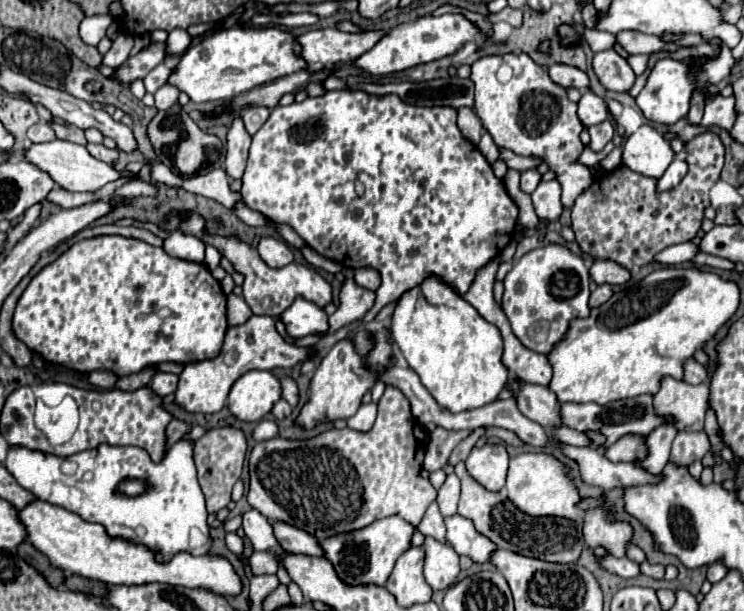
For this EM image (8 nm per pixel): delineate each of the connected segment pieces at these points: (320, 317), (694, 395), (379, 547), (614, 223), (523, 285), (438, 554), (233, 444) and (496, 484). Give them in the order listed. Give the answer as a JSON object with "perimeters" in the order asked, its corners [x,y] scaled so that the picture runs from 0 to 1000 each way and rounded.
{"perimeters":[[[[401,486],[379,516],[376,522],[384,532],[384,542],[392,555],[409,552],[409,548],[438,548],[441,519],[438,509],[433,509],[427,499]]],[[[895,617],[890,620],[887,640],[879,646],[879,666],[887,679],[903,679],[911,705],[946,705],[952,650],[952,627],[927,630],[922,624]]],[[[527,843],[527,846],[503,853],[500,859],[489,863],[489,866],[449,876],[438,885],[430,885],[430,892],[438,905],[438,912],[446,918],[446,925],[460,951],[465,951],[470,957],[484,957],[484,954],[516,957],[522,941],[527,938],[532,915],[551,895],[554,872],[556,872],[556,863],[548,853],[543,853],[535,843]]],[[[946,214],[933,227],[927,227],[919,241],[927,254],[922,260],[927,277],[917,293],[917,300],[901,313],[884,313],[882,296],[876,290],[866,290],[841,273],[833,273],[823,280],[817,290],[801,293],[782,319],[777,319],[769,339],[769,378],[774,381],[774,398],[788,417],[796,417],[798,424],[828,427],[831,434],[849,444],[852,437],[866,437],[876,430],[879,421],[895,404],[930,394],[938,385],[938,378],[944,375],[946,342],[954,336],[954,309],[968,293],[968,283],[973,273],[973,237],[962,218]]],[[[734,401],[726,408],[710,411],[680,450],[677,457],[677,486],[675,486],[675,506],[680,519],[685,522],[691,548],[702,558],[704,568],[720,574],[720,578],[739,578],[758,552],[761,542],[766,538],[766,525],[774,519],[788,519],[793,516],[790,502],[793,489],[793,450],[790,440],[782,427],[782,421],[772,417],[763,404],[758,401]]],[[[573,879],[570,899],[573,899],[570,944],[573,944],[575,957],[583,967],[602,964],[605,957],[610,957],[613,944],[618,938],[613,902],[602,889],[589,889],[581,879]]],[[[317,699],[282,702],[272,718],[263,722],[263,728],[261,728],[261,755],[263,755],[263,764],[266,764],[269,797],[272,797],[274,810],[277,810],[280,840],[290,840],[290,836],[296,836],[298,830],[304,830],[309,823],[312,797],[325,777],[331,738],[333,738],[331,712],[328,712],[325,702],[317,702]]],[[[677,728],[637,732],[626,751],[626,768],[637,787],[642,787],[656,804],[675,804],[680,797],[683,741]]]]}

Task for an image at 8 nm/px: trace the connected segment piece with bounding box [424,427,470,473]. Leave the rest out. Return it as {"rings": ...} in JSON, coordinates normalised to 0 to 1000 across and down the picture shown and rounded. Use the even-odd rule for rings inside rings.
{"rings":[[[586,699],[578,712],[578,725],[573,735],[570,768],[575,774],[597,768],[602,761],[602,748],[608,741],[608,735],[629,712],[632,712],[632,705],[602,705],[597,699]]]}

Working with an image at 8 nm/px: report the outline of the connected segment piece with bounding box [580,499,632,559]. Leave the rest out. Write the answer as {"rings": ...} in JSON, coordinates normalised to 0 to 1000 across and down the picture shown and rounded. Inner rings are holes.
{"rings":[[[782,817],[780,830],[788,840],[788,856],[785,856],[788,892],[793,892],[793,895],[809,892],[825,912],[831,912],[831,915],[839,912],[841,908],[841,892],[847,889],[847,879],[849,879],[849,863],[844,856],[815,853],[815,846],[812,846],[812,840],[804,830],[801,820]]]}

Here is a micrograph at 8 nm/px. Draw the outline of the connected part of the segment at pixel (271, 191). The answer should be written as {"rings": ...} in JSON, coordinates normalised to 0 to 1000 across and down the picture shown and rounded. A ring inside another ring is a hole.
{"rings":[[[457,146],[457,149],[438,149],[430,159],[411,159],[406,169],[368,175],[363,182],[360,198],[339,224],[333,270],[325,286],[325,313],[323,313],[328,332],[336,342],[349,345],[363,362],[390,368],[411,394],[411,401],[417,401],[430,417],[435,417],[446,427],[454,427],[457,434],[470,437],[470,440],[500,437],[511,447],[511,457],[513,457],[511,470],[505,473],[505,499],[492,512],[492,519],[487,525],[470,529],[470,532],[454,538],[449,548],[435,550],[422,565],[434,583],[457,555],[465,555],[470,545],[481,542],[484,532],[497,529],[516,499],[535,493],[540,480],[546,480],[551,470],[559,470],[562,463],[570,463],[575,453],[589,453],[597,463],[610,466],[618,476],[618,483],[624,483],[632,473],[642,440],[648,440],[653,430],[659,430],[659,424],[667,424],[675,414],[675,408],[688,394],[694,362],[696,362],[696,336],[683,319],[677,296],[661,283],[661,273],[653,264],[653,257],[645,250],[645,244],[621,224],[621,218],[616,214],[616,205],[613,205],[613,191],[616,191],[616,182],[610,182],[610,175],[556,175],[551,169],[540,169],[540,162],[535,162],[535,155],[508,159],[508,155],[497,155],[492,149]]]}

